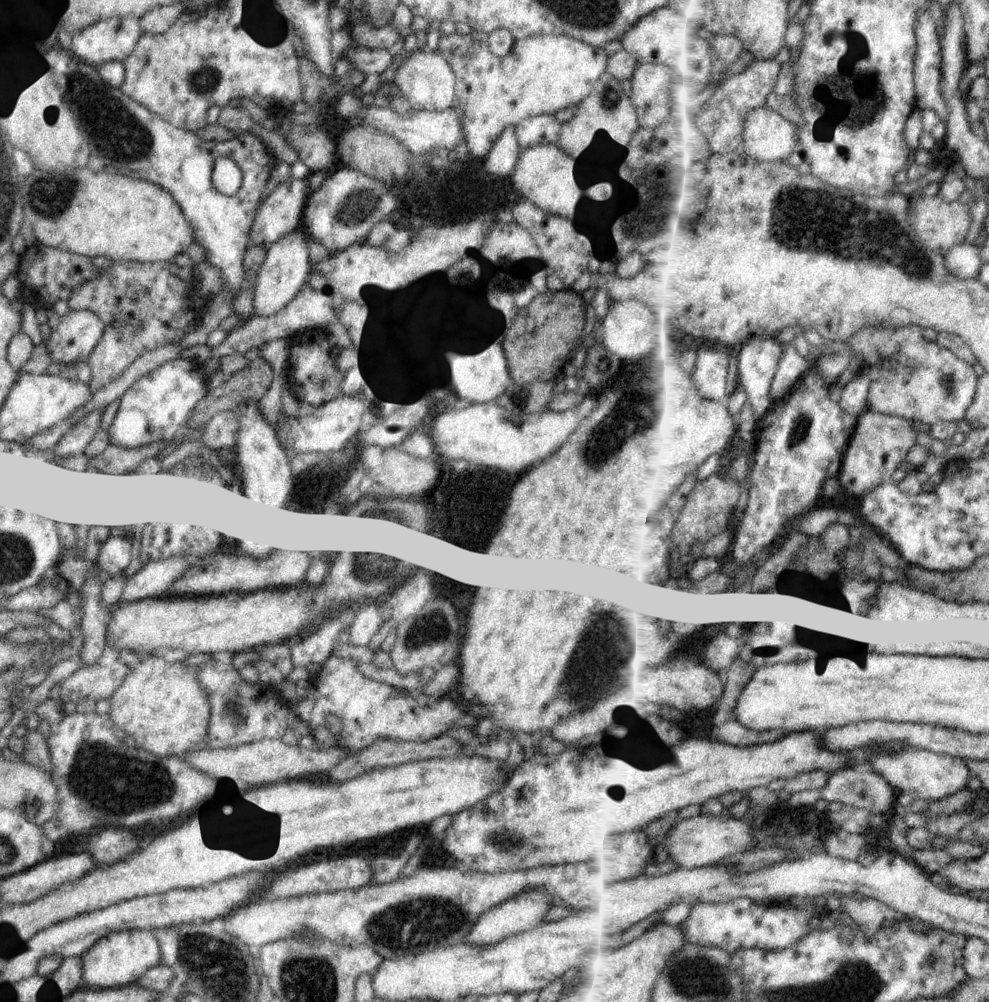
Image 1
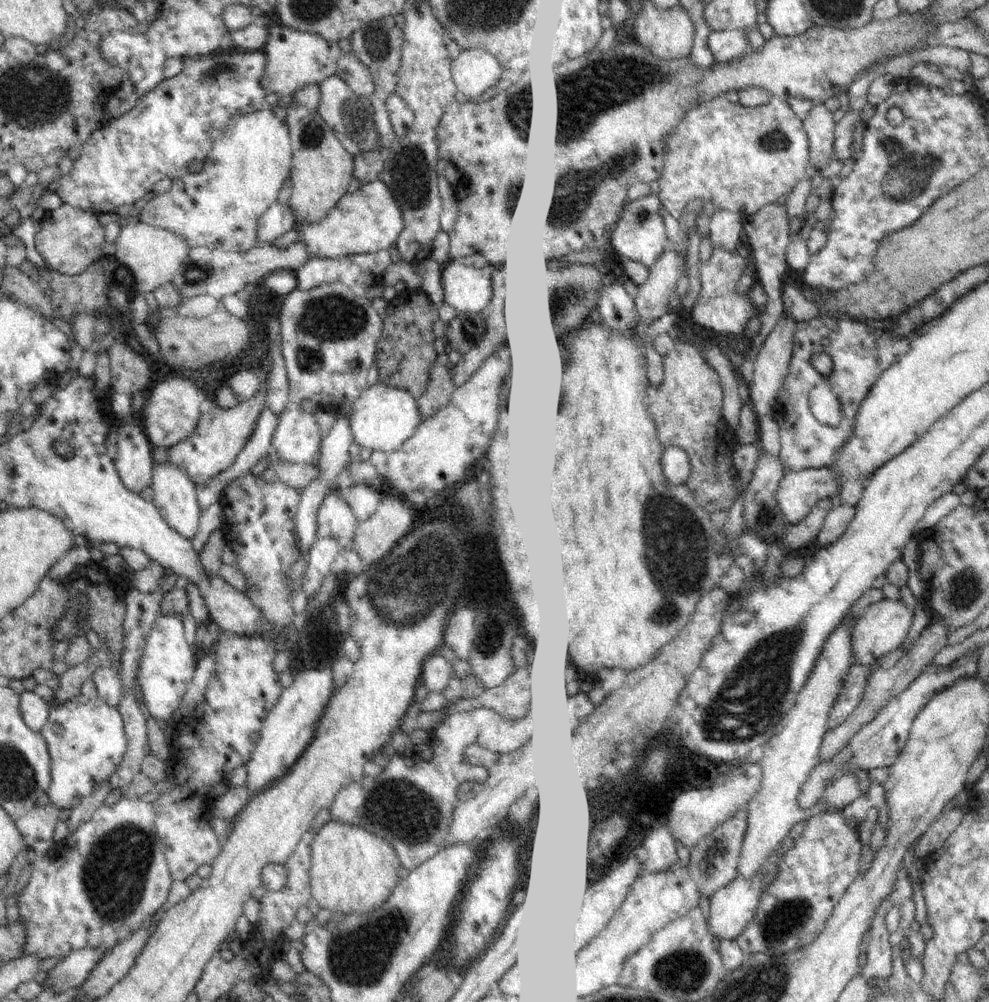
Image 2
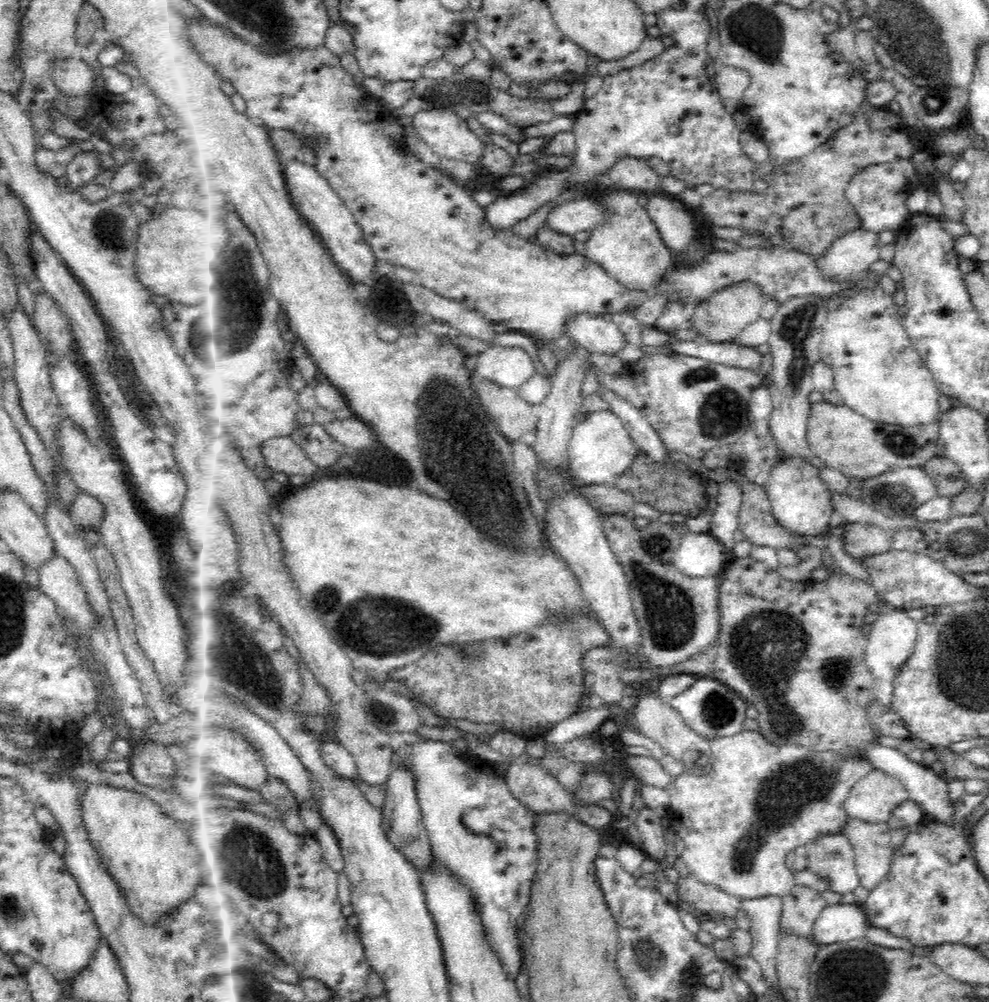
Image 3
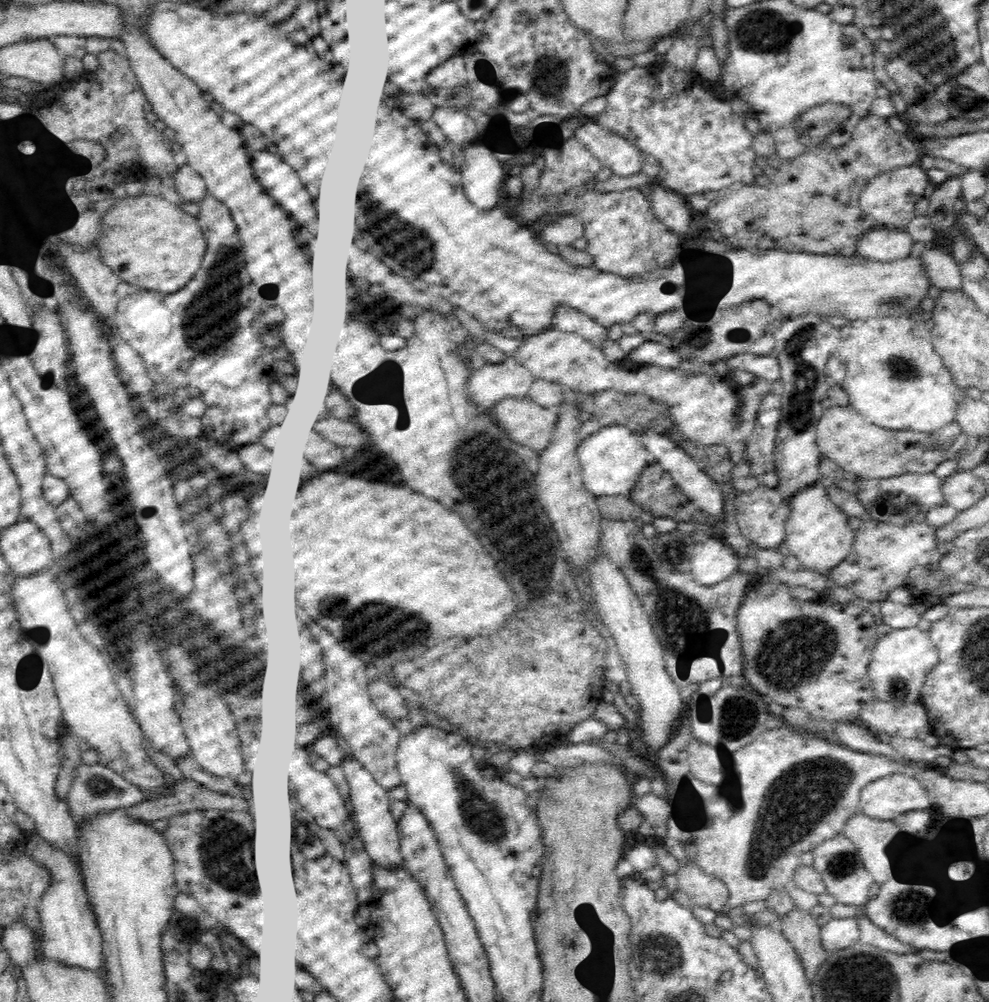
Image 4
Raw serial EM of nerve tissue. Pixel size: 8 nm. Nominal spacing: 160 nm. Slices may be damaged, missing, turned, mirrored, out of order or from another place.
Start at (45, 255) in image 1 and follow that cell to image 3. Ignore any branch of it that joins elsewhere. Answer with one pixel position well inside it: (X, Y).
(514, 24)

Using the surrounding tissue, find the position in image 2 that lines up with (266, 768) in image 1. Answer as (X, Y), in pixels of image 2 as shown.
(463, 831)

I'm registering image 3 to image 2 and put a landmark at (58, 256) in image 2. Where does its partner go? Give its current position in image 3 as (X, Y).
(870, 184)

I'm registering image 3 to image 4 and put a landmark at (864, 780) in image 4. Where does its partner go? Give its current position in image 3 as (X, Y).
(849, 771)

